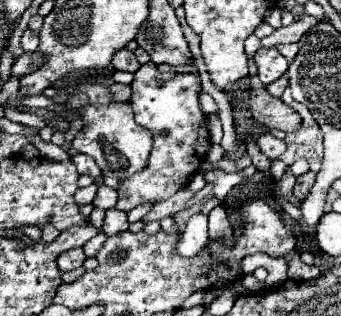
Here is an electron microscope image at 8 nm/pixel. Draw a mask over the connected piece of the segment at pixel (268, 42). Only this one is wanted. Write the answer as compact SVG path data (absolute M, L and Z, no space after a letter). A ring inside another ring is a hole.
M304 16L302 22L292 22L290 26L282 26L278 30L274 30L270 36L262 38L262 46L264 48L274 48L278 44L292 44L298 42L312 26L316 26L320 20L312 18L312 16Z

